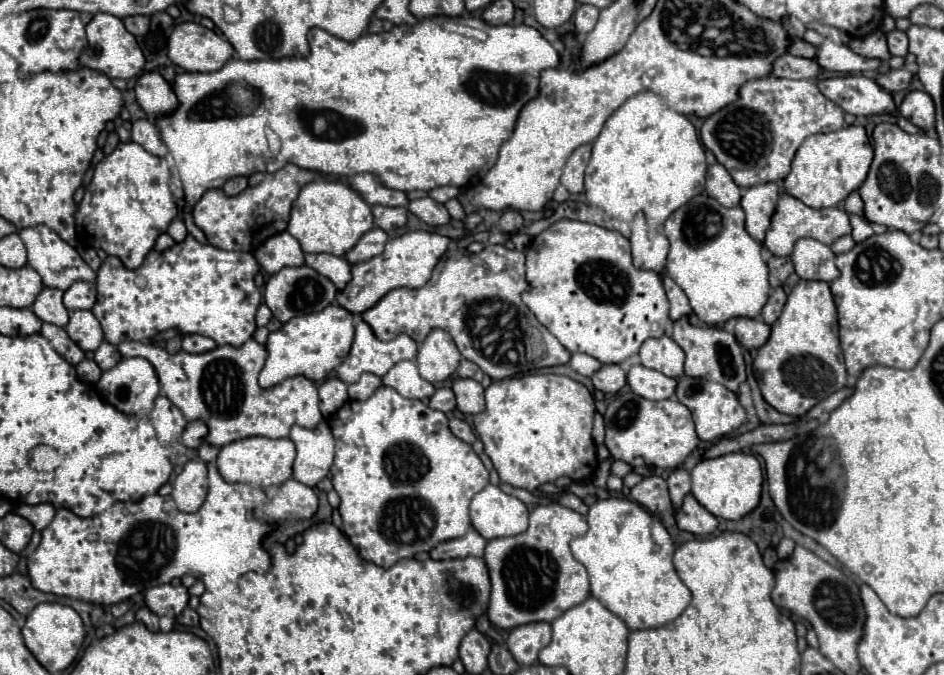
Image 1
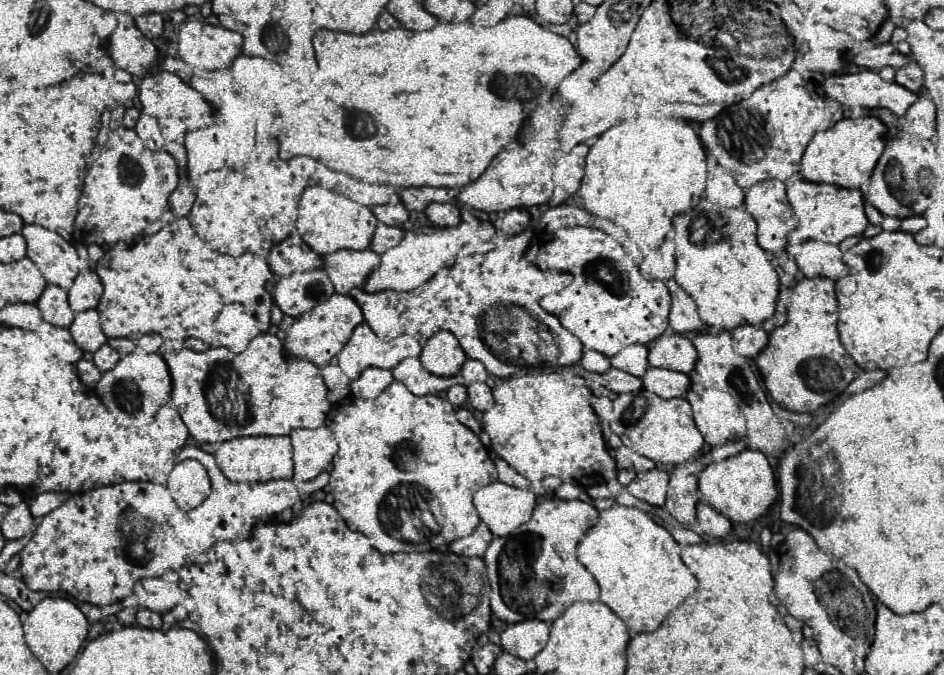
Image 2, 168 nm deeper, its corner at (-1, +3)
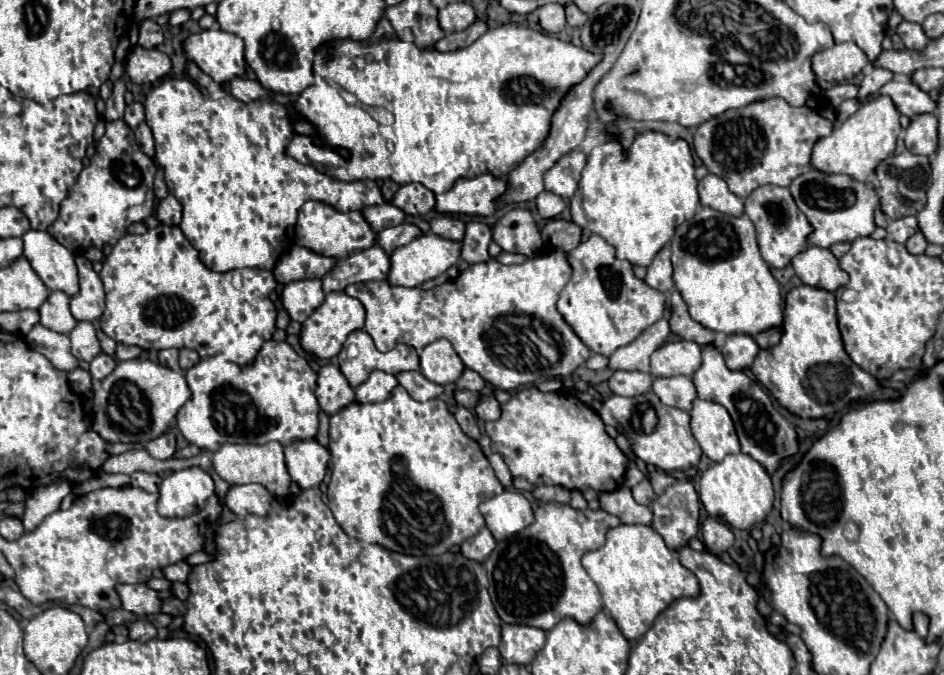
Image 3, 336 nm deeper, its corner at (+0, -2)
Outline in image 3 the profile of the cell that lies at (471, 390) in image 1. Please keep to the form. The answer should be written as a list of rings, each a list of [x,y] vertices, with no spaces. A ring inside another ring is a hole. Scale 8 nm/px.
[[[482,396],[474,410],[480,420],[498,420],[500,416],[500,404],[494,396]]]

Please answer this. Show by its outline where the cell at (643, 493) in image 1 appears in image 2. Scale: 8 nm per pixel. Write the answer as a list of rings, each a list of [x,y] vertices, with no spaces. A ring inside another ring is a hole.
[[[651,469],[637,473],[635,479],[625,487],[625,491],[641,501],[647,501],[653,507],[663,507],[667,483],[669,483],[669,475],[665,471]]]

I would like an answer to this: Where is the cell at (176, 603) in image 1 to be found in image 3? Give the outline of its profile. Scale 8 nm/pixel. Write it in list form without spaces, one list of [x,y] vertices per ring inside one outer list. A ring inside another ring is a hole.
[[[120,584],[118,594],[122,600],[122,608],[134,612],[136,616],[150,616],[162,610],[162,600],[156,590],[146,584]]]

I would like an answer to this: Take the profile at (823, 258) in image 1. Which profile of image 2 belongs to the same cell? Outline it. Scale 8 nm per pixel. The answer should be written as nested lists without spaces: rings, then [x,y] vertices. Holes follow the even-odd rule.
[[[809,239],[799,245],[787,247],[787,251],[795,257],[799,269],[809,277],[823,275],[831,281],[837,281],[847,273],[847,265],[843,263],[843,251],[833,243]]]

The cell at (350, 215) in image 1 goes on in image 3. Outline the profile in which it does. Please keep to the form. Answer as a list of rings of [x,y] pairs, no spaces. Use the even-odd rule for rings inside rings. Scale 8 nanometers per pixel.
[[[308,200],[300,212],[298,212],[298,222],[296,222],[296,242],[316,254],[322,256],[332,256],[332,258],[346,258],[352,252],[366,250],[374,246],[374,230],[362,216],[362,212],[338,212],[336,208],[318,202],[318,200]]]

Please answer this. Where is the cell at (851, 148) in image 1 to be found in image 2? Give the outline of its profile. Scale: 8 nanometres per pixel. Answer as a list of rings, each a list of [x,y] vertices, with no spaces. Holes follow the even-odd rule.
[[[877,117],[841,119],[827,131],[817,131],[801,159],[801,175],[815,183],[833,183],[847,189],[857,189],[871,175],[879,155],[883,153],[885,127]]]

